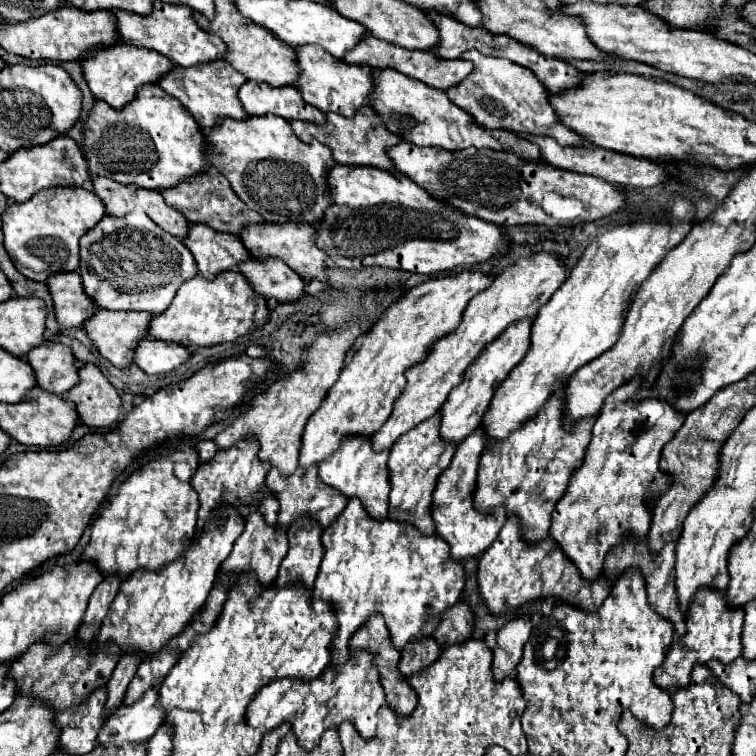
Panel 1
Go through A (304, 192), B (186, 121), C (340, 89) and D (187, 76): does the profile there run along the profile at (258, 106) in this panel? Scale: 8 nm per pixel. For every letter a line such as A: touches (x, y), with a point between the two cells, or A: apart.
A: touches (270, 114)
B: apart
C: touches (307, 102)
D: touches (239, 98)

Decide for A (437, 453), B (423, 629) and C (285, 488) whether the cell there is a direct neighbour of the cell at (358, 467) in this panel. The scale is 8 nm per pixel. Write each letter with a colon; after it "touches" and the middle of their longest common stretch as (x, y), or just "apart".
A: touches (389, 483)
B: touches (366, 509)
C: touches (329, 484)

